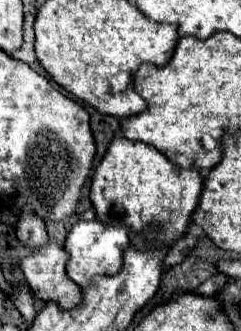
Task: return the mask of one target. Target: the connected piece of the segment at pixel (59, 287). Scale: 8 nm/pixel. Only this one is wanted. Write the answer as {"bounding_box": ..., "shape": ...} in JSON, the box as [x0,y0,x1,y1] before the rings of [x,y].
{"bounding_box":[20,241,82,309],"shape":[[[48,241],[42,251],[24,257],[20,267],[32,289],[42,301],[54,301],[62,309],[72,309],[82,303],[82,289],[66,275],[68,255],[62,245]]]}

